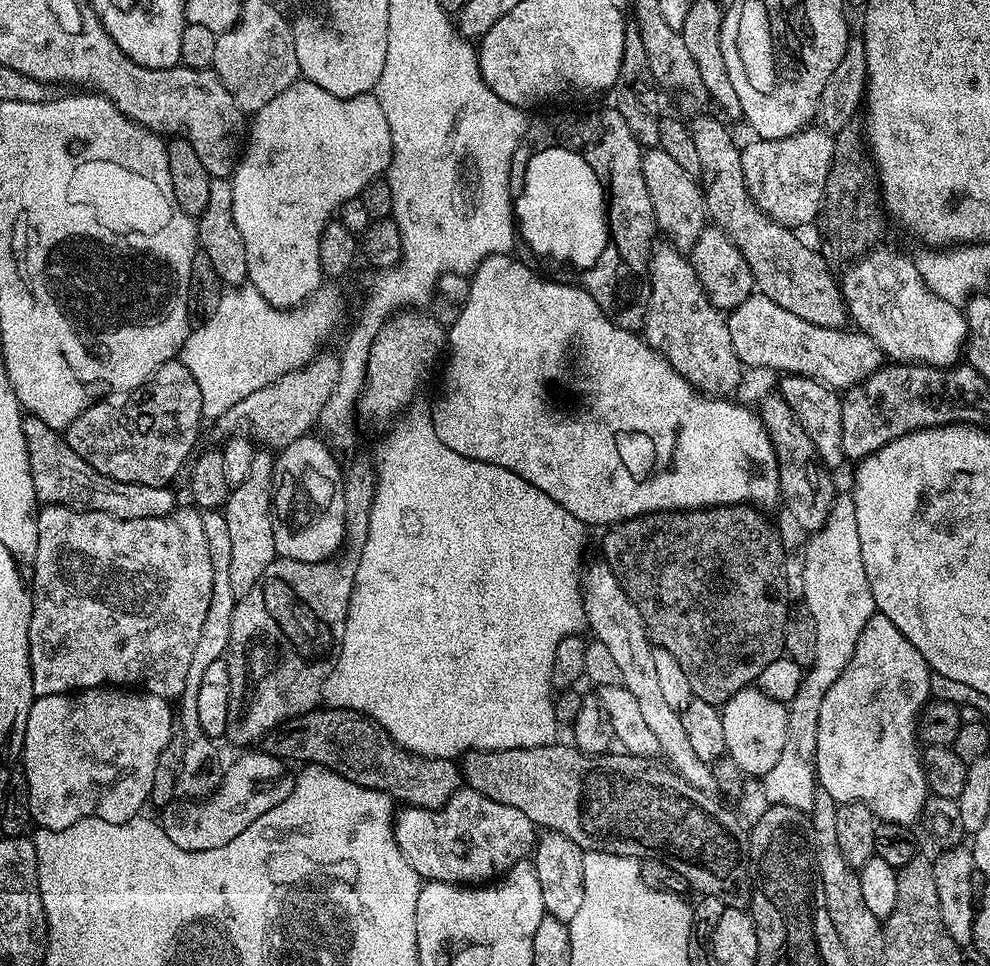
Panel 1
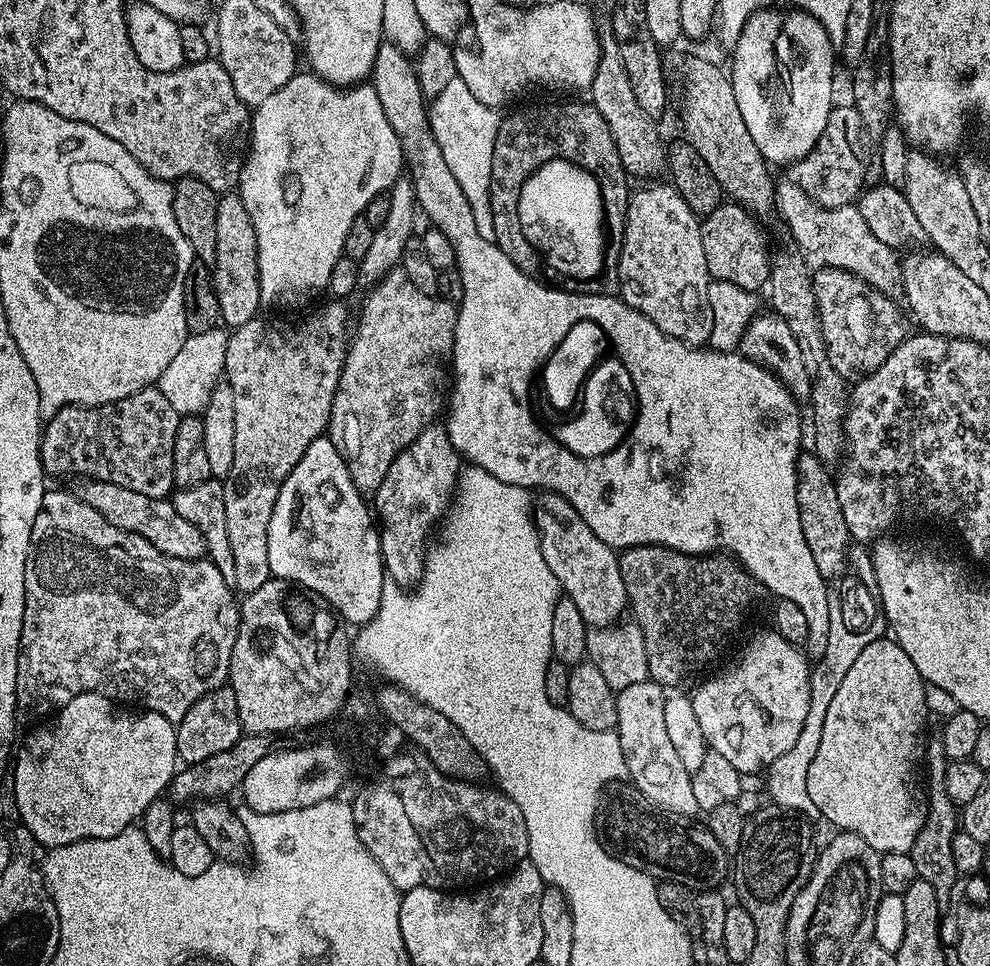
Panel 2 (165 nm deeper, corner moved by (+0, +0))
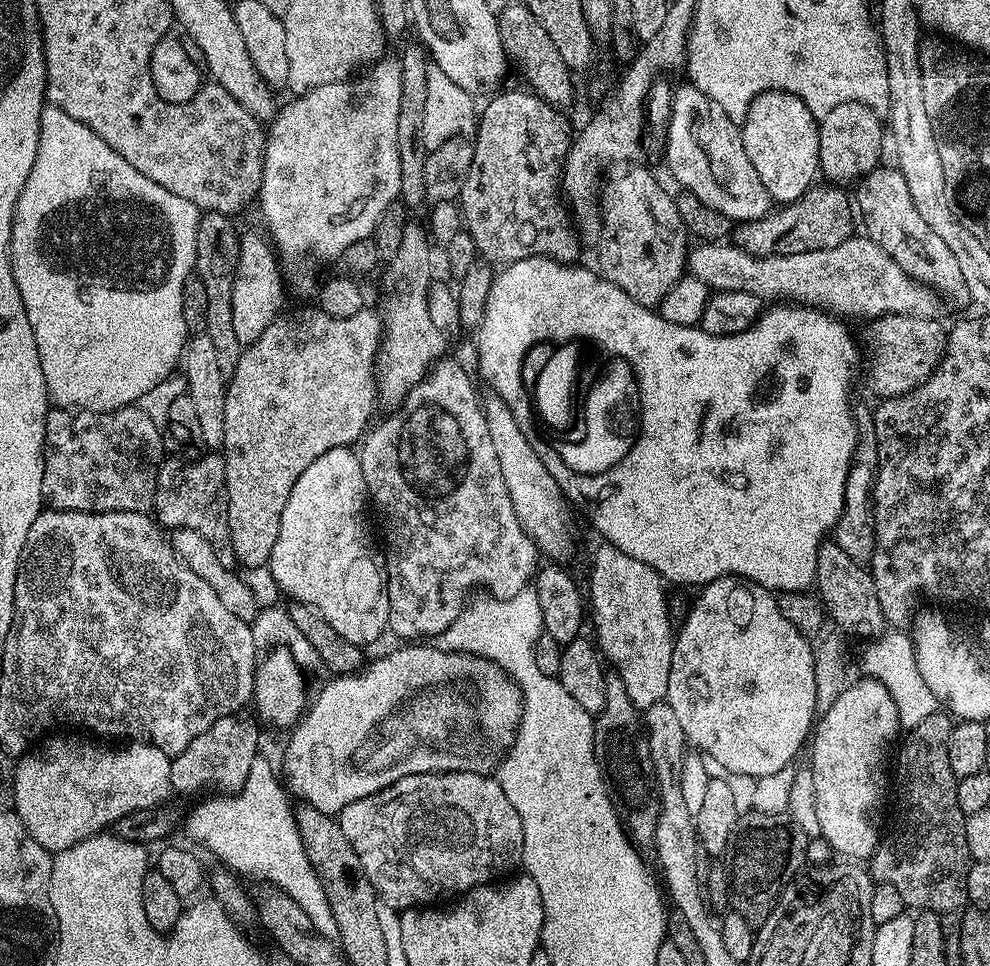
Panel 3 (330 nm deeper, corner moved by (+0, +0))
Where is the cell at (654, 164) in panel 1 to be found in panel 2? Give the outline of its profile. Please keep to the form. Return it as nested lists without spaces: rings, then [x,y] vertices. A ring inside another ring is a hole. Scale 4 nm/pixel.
[[[611,27],[599,29],[599,56],[594,70],[594,82],[590,89],[590,103],[602,114],[606,126],[618,150],[625,173],[632,176],[656,176],[666,168],[666,144],[660,141],[657,121],[638,106],[634,90],[630,90],[630,78],[626,78],[626,66],[622,66],[622,54],[618,54],[618,42],[614,42]]]

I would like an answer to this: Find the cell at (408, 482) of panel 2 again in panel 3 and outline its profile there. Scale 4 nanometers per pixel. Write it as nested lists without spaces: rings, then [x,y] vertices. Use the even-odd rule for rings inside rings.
[[[441,358],[435,361],[424,380],[418,382],[393,411],[396,413],[386,417],[380,425],[377,423],[363,437],[358,448],[362,478],[366,478],[371,507],[373,509],[376,507],[376,512],[384,523],[385,545],[383,544],[383,547],[386,549],[388,574],[388,628],[394,635],[401,636],[404,639],[401,641],[404,642],[416,642],[421,638],[428,638],[424,636],[439,637],[440,633],[445,632],[460,617],[460,611],[466,606],[464,595],[471,588],[484,588],[480,590],[489,596],[497,596],[499,600],[512,600],[514,594],[529,587],[538,568],[536,541],[528,537],[526,530],[522,530],[518,522],[514,502],[510,500],[510,490],[506,490],[506,478],[502,478],[502,469],[498,467],[498,454],[494,454],[494,442],[490,442],[490,430],[486,426],[481,397],[479,395],[476,397],[476,388],[472,385],[467,370],[458,361],[448,359]]]

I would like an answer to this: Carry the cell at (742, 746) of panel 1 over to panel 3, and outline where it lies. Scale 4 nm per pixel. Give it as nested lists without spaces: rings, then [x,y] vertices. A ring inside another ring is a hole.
[[[723,576],[712,580],[699,589],[700,597],[696,605],[688,612],[684,625],[679,625],[674,636],[672,645],[672,661],[670,662],[670,682],[668,683],[668,699],[666,703],[670,710],[678,717],[679,724],[684,731],[684,739],[693,749],[699,750],[713,765],[717,764],[718,769],[732,771],[734,774],[750,775],[754,777],[768,774],[776,774],[783,768],[789,767],[791,761],[800,752],[800,747],[805,747],[810,733],[814,728],[814,721],[818,713],[815,704],[815,651],[813,645],[778,610],[776,596],[753,580],[743,580],[741,576]]]

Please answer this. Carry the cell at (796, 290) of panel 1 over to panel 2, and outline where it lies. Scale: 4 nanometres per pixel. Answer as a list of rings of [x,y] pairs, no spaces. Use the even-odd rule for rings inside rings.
[[[827,266],[819,270],[820,273],[812,276],[812,289],[830,363],[844,380],[855,382],[866,378],[874,374],[874,370],[878,370],[906,339],[904,316],[889,293],[879,292],[854,274]]]

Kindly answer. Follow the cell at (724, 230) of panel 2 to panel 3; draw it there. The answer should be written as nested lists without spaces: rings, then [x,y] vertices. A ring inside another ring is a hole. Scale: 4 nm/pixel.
[[[828,182],[817,183],[794,203],[777,207],[760,220],[741,223],[734,232],[735,243],[756,256],[806,254],[810,250],[830,250],[830,246],[839,246],[854,234],[854,204],[849,193],[847,196],[844,191],[843,187]]]

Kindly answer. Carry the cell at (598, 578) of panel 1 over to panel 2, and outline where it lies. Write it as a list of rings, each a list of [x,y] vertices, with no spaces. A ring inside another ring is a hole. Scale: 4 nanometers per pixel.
[[[541,491],[535,497],[534,519],[540,536],[542,558],[546,558],[550,574],[558,578],[561,593],[578,606],[578,614],[582,614],[585,624],[593,628],[615,625],[623,612],[625,615],[628,605],[617,549],[602,542],[602,538],[598,538],[598,534],[582,522],[582,514],[578,514],[578,510],[574,510],[574,506],[570,506],[570,502],[557,492]]]

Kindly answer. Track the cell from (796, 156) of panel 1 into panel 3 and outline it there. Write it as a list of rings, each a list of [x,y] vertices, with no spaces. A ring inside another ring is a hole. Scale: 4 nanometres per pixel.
[[[855,100],[854,102],[842,102],[842,106],[834,106],[834,110],[830,110],[830,114],[819,121],[818,127],[820,130],[818,168],[821,173],[824,171],[825,181],[836,186],[844,186],[847,185],[847,180],[859,181],[881,163],[880,151],[883,150],[884,144],[886,148],[886,132],[882,127],[881,117],[874,110],[867,108],[863,102]]]

